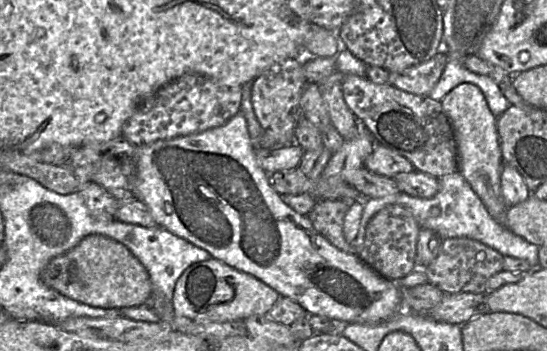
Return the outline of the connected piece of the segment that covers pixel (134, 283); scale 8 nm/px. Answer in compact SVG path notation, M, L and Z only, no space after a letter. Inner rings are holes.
M88 235L71 250L52 258L41 271L40 280L69 299L98 308L141 306L153 293L140 261L126 246L102 235Z

